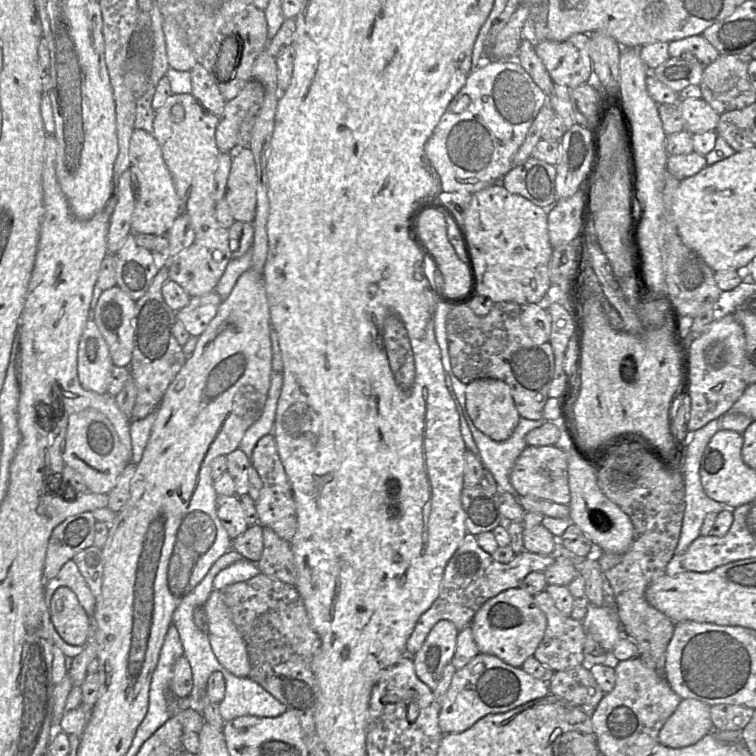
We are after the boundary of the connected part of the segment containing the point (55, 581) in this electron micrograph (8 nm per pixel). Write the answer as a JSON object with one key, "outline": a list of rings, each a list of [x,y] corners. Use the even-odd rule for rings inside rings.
{"outline":[[[73,560],[67,561],[54,578],[48,581],[44,580],[44,597],[48,608],[54,592],[59,587],[71,589],[87,615],[91,619],[93,618],[96,597],[92,594]]]}

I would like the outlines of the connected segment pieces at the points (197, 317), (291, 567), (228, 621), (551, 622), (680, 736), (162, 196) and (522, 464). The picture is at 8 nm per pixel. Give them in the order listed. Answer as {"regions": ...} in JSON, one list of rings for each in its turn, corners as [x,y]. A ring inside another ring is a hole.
{"regions":[[[[215,291],[191,297],[188,305],[176,312],[176,319],[191,336],[199,337],[217,314],[222,302]]],[[[263,527],[263,552],[257,567],[260,573],[296,586],[297,569],[290,542],[281,539],[271,528]]],[[[213,590],[203,608],[208,622],[210,645],[218,661],[235,676],[248,677],[251,666],[246,643],[233,622],[223,592]]],[[[546,590],[533,597],[547,618],[547,627],[534,657],[553,671],[583,665],[586,633],[582,622],[562,614]]],[[[682,699],[661,728],[658,741],[669,748],[695,744],[714,730],[710,706],[696,699]]],[[[142,129],[133,130],[129,155],[131,169],[138,182],[137,202],[131,220],[131,231],[135,234],[166,234],[181,211],[172,175],[165,164],[161,147],[156,138]]],[[[561,445],[527,446],[512,469],[510,482],[517,495],[569,504],[571,496],[568,483],[568,459],[564,448]]]]}

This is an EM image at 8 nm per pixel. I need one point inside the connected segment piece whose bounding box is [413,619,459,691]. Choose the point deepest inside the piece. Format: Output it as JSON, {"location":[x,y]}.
{"location":[437,651]}

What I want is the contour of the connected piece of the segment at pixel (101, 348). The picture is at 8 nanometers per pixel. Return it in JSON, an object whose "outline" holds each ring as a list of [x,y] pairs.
{"outline":[[[88,319],[78,344],[77,375],[88,391],[106,394],[113,363],[109,348],[94,319]]]}

